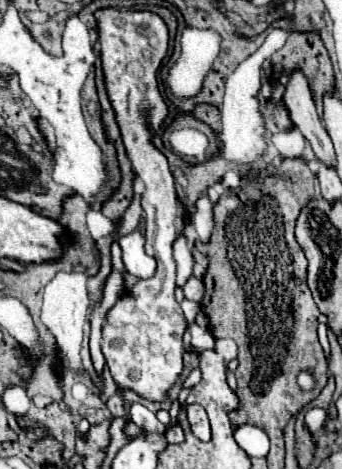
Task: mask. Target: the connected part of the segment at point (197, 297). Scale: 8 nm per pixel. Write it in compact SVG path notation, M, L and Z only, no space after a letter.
M189 276L185 286L183 286L183 292L185 292L187 300L201 302L201 298L203 298L203 282L199 278L195 278L195 276Z

